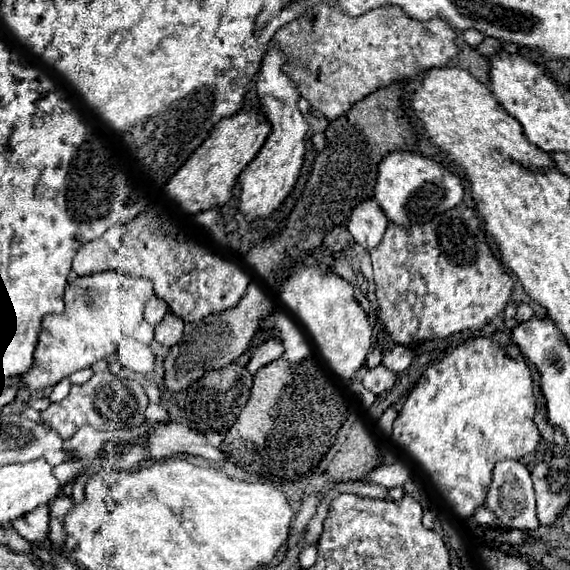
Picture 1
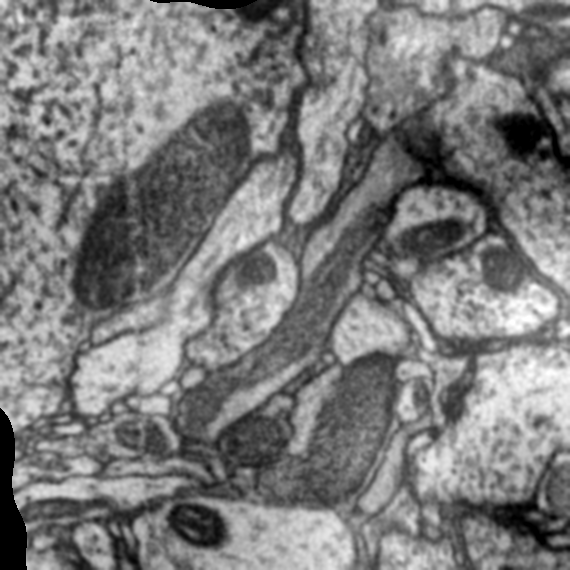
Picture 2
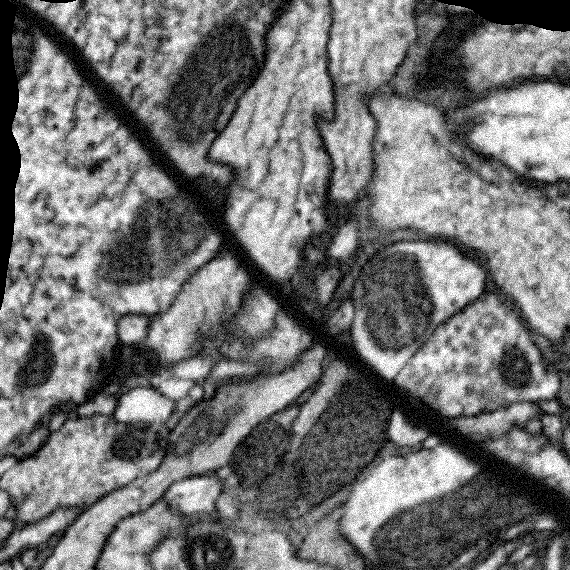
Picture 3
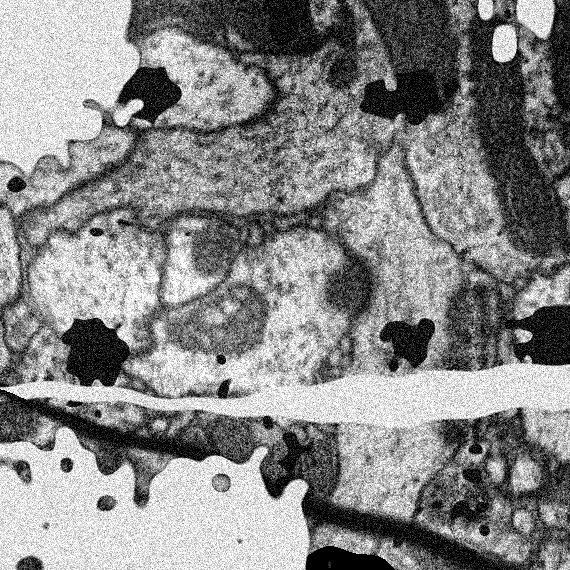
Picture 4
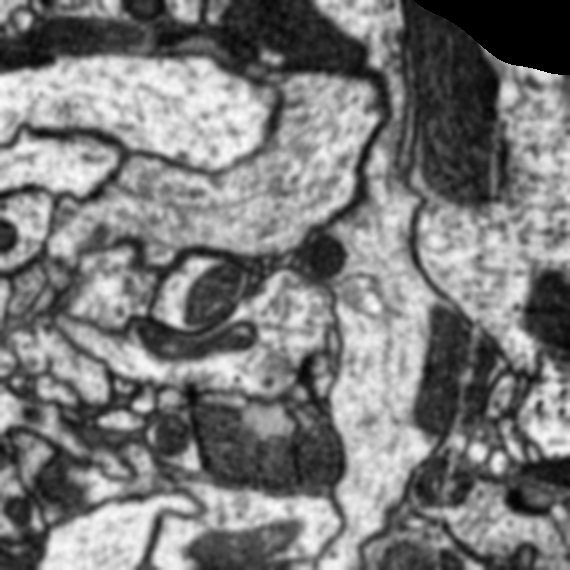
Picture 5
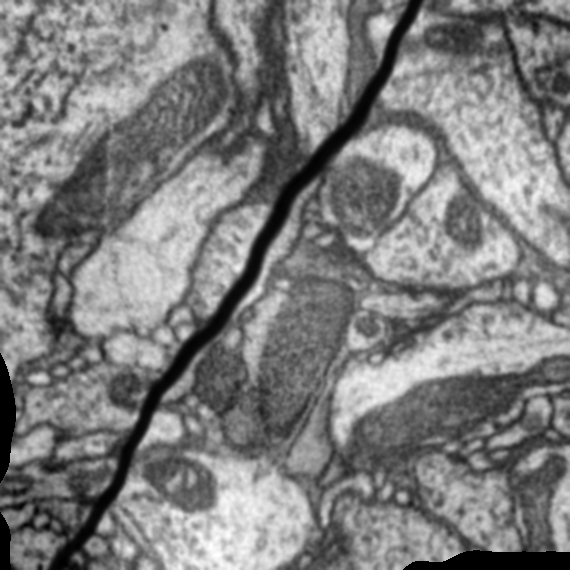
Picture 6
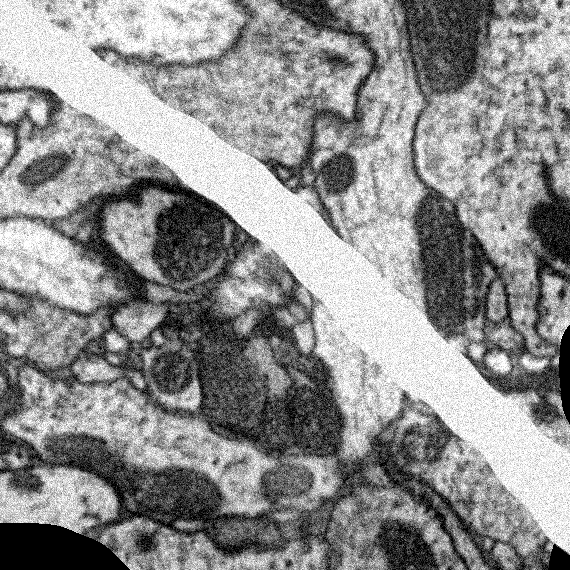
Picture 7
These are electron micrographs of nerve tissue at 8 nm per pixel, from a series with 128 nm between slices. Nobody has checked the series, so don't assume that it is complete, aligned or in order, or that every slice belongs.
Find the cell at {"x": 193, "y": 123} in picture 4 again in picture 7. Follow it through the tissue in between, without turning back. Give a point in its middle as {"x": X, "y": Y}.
{"x": 158, "y": 12}

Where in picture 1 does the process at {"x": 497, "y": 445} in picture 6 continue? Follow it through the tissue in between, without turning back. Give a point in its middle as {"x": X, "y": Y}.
{"x": 511, "y": 497}

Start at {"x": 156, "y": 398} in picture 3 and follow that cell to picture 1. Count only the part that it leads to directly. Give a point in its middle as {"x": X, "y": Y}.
{"x": 133, "y": 356}

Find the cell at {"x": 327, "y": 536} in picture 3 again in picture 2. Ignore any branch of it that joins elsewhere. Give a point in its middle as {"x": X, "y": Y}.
{"x": 388, "y": 480}

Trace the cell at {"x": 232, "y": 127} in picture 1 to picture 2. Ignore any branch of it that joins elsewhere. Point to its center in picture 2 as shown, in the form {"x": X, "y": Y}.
{"x": 135, "y": 364}

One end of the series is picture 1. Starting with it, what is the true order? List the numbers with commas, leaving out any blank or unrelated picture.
1, 2, 6, 3, 7, 5, 4

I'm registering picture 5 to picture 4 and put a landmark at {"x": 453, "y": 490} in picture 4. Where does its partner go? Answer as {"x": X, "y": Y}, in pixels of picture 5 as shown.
{"x": 441, "y": 481}

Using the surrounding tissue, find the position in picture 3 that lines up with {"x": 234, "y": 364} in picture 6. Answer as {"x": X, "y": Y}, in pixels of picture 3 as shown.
{"x": 273, "y": 439}

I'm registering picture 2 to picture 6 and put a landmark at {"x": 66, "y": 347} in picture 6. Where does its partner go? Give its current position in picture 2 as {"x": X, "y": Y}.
{"x": 82, "y": 408}

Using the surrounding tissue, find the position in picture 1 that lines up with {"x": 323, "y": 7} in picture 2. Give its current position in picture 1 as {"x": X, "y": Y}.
{"x": 278, "y": 4}

